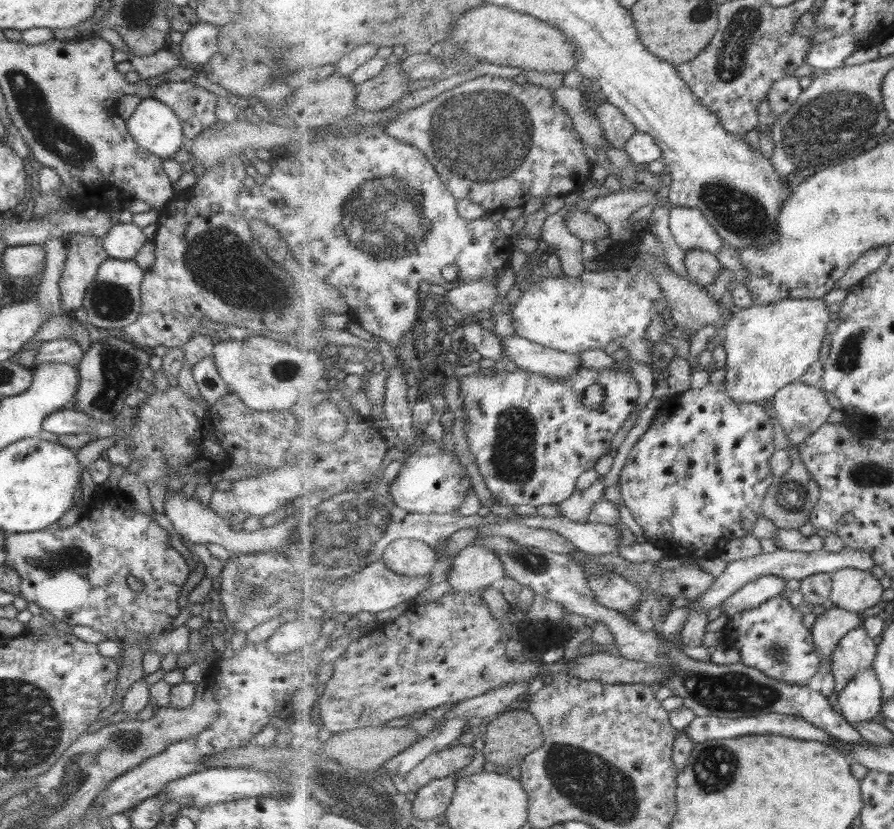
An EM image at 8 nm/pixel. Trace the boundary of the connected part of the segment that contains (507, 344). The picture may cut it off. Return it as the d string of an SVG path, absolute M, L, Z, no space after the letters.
M517 334L503 337L502 342L505 361L513 361L519 369L563 378L583 367L580 353L561 352Z

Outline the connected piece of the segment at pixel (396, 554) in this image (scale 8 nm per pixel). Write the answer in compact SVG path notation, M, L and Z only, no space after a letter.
M400 539L385 550L381 559L391 570L415 578L439 569L435 553L437 550L425 541Z

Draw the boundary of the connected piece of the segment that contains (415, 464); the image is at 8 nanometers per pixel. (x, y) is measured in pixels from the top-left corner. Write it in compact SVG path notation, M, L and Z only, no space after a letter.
M424 437L420 440L420 449L409 455L390 486L392 500L410 513L442 515L457 512L471 490L467 470L459 464L457 456L441 448L439 443L429 443Z

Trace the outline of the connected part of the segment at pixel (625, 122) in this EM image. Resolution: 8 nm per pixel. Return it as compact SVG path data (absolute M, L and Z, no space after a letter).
M605 99L595 110L609 143L617 149L625 149L629 139L638 131L636 126L617 108Z

